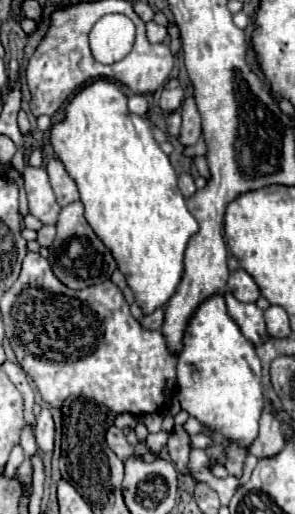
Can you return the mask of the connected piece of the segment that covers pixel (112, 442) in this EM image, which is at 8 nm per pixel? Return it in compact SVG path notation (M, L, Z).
M115 425L107 427L105 443L109 445L109 449L111 449L119 459L129 459L131 455L139 455L139 457L143 457L145 461L153 461L153 459L157 459L157 455L149 453L149 449L147 449L145 443L129 445L125 433L123 433L119 427L115 427Z

